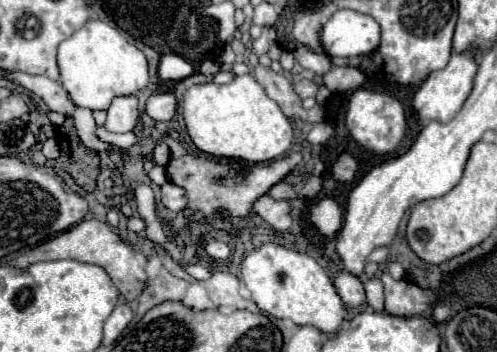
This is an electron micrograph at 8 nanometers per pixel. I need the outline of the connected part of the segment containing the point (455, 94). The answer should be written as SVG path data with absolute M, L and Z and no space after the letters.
M453 53L449 59L449 65L441 71L433 71L423 85L415 91L413 95L413 109L417 113L417 117L421 121L441 121L441 123L449 123L455 113L461 109L461 105L465 103L467 95L471 93L471 85L473 85L473 75L477 71L477 59L473 59L471 53Z

